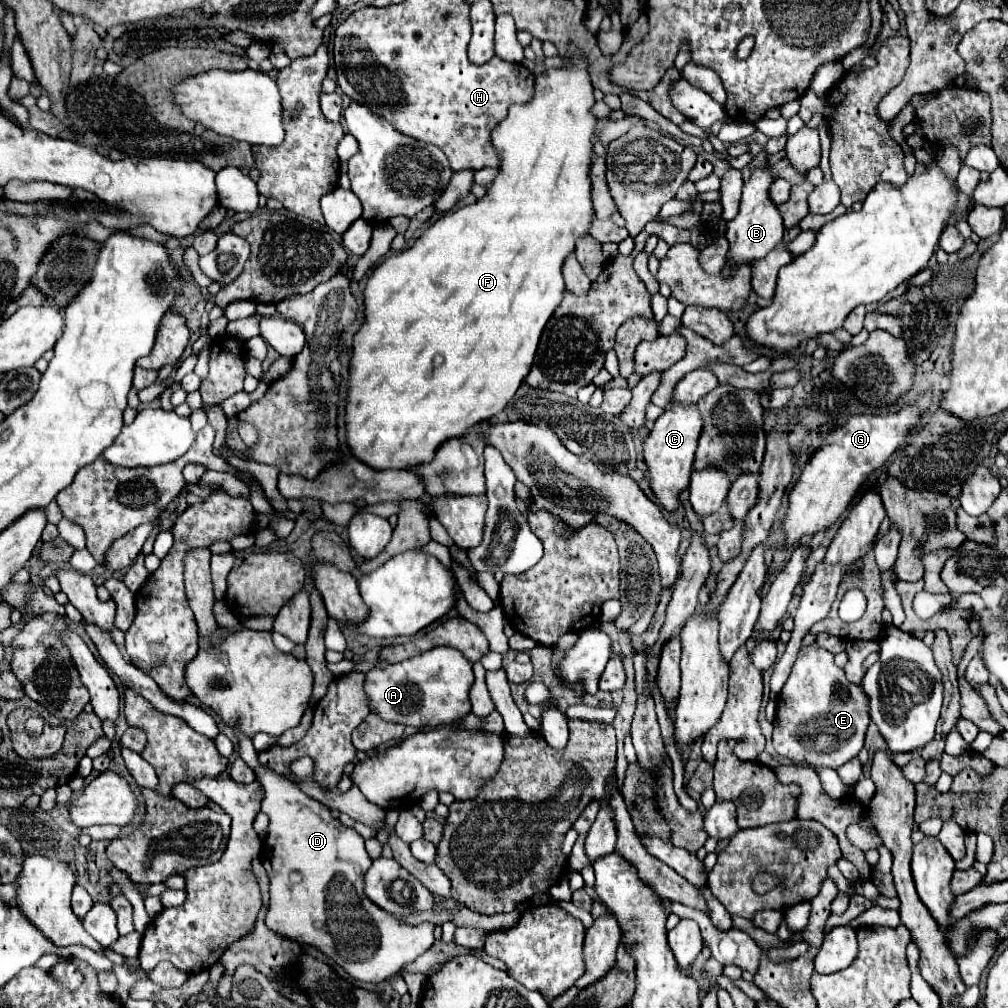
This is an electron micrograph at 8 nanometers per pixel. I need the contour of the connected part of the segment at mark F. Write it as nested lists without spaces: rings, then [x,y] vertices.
[[[569,43],[567,45],[567,51],[571,55],[571,59],[565,61],[563,67],[555,67],[555,69],[547,69],[545,73],[537,75],[535,77],[535,93],[533,93],[533,99],[523,103],[523,105],[511,105],[509,107],[509,113],[503,121],[499,121],[495,127],[493,127],[493,133],[491,133],[491,141],[493,141],[493,147],[497,151],[497,157],[501,159],[499,163],[499,173],[497,177],[493,179],[493,183],[487,187],[487,195],[479,201],[475,201],[473,205],[465,205],[461,207],[459,211],[455,213],[449,213],[449,215],[443,215],[441,219],[437,219],[419,239],[417,243],[407,249],[407,251],[401,251],[397,255],[391,255],[387,257],[381,265],[375,267],[373,275],[369,277],[367,281],[367,287],[365,287],[365,323],[361,325],[361,329],[357,331],[355,335],[355,341],[353,341],[353,357],[351,357],[351,367],[349,367],[349,395],[347,395],[347,443],[353,451],[353,455],[361,461],[365,461],[367,465],[371,465],[373,469],[403,469],[403,467],[409,467],[409,463],[425,463],[425,459],[429,459],[429,455],[445,441],[445,439],[451,439],[453,435],[465,435],[471,427],[475,427],[477,423],[493,417],[495,413],[501,413],[507,403],[513,399],[515,391],[519,389],[521,381],[525,379],[525,375],[531,371],[531,365],[533,365],[533,359],[535,359],[535,351],[537,351],[537,343],[539,343],[539,337],[541,337],[541,331],[545,327],[545,323],[549,321],[549,317],[553,315],[553,311],[557,309],[557,305],[561,303],[563,299],[563,291],[565,291],[565,283],[563,283],[563,263],[565,259],[575,251],[575,241],[581,239],[581,237],[587,237],[589,235],[589,229],[591,229],[591,223],[595,219],[595,209],[593,209],[593,201],[591,201],[591,161],[593,161],[593,137],[599,129],[599,119],[591,113],[593,105],[595,105],[595,95],[593,95],[593,83],[591,83],[591,75],[589,75],[589,63],[587,63],[587,57],[583,55],[581,47],[577,47],[575,43]]]

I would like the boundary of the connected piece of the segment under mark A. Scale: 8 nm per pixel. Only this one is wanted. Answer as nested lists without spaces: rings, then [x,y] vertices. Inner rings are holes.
[[[435,647],[425,655],[417,655],[417,659],[407,659],[405,663],[385,669],[371,669],[365,677],[365,693],[369,695],[371,711],[395,723],[425,729],[427,725],[437,727],[455,723],[471,711],[469,687],[473,685],[473,669],[459,651],[449,647]]]

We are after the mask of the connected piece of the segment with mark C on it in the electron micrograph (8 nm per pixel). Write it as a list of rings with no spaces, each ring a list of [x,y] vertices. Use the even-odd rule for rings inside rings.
[[[673,403],[653,425],[653,431],[645,439],[643,459],[649,469],[649,483],[667,511],[673,511],[679,505],[679,495],[689,485],[689,475],[693,471],[693,459],[697,449],[697,439],[703,429],[703,419],[697,403]]]

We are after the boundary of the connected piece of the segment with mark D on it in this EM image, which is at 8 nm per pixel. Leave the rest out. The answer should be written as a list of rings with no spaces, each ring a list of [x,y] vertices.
[[[235,725],[231,731],[239,741],[241,759],[255,771],[257,781],[265,791],[265,799],[261,801],[261,811],[267,813],[271,821],[269,835],[263,841],[263,847],[259,853],[259,859],[271,879],[271,887],[269,887],[271,899],[269,899],[269,911],[265,917],[267,927],[293,941],[315,945],[327,957],[331,957],[337,965],[341,965],[351,977],[365,983],[381,983],[391,975],[399,973],[403,965],[423,955],[435,943],[433,931],[437,923],[425,921],[415,927],[401,925],[395,921],[393,915],[369,903],[369,899],[365,899],[365,893],[363,893],[363,875],[373,861],[365,851],[363,837],[355,829],[343,827],[339,819],[333,819],[327,807],[321,807],[321,803],[317,803],[315,799],[309,799],[309,795],[305,795],[293,781],[261,765],[257,761],[259,753],[255,751],[251,739],[239,729],[239,725]]]

